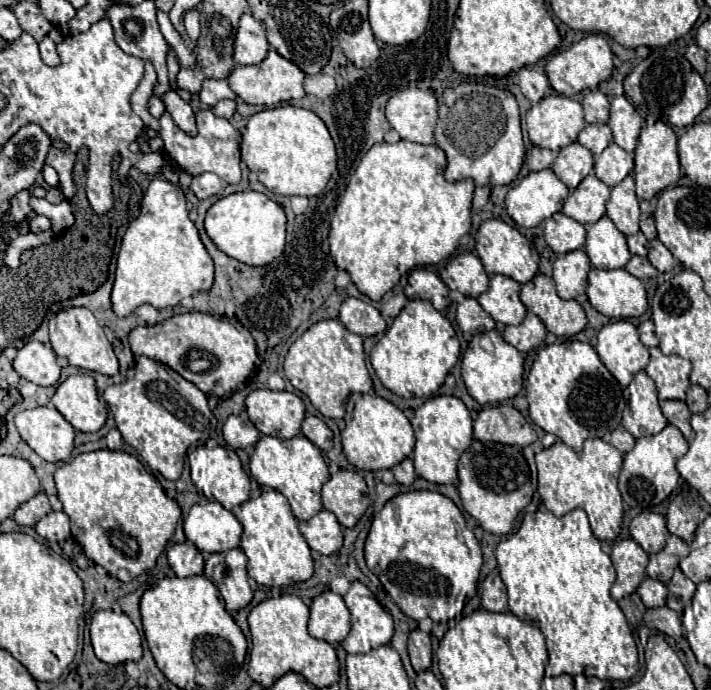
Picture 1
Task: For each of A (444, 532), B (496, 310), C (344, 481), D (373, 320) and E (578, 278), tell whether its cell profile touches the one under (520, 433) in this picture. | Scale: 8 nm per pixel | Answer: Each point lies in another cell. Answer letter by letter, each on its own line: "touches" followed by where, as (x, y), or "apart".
A: apart
B: apart
C: apart
D: apart
E: apart

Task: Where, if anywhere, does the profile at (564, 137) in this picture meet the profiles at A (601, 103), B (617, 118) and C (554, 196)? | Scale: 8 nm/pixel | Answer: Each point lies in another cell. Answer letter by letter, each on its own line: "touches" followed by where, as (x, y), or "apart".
A: touches (583, 112)
B: apart
C: apart

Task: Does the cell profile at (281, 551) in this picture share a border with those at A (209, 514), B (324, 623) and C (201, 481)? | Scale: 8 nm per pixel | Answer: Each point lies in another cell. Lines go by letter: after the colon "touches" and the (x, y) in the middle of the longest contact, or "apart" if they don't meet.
A: touches (241, 526)
B: apart
C: touches (242, 502)

